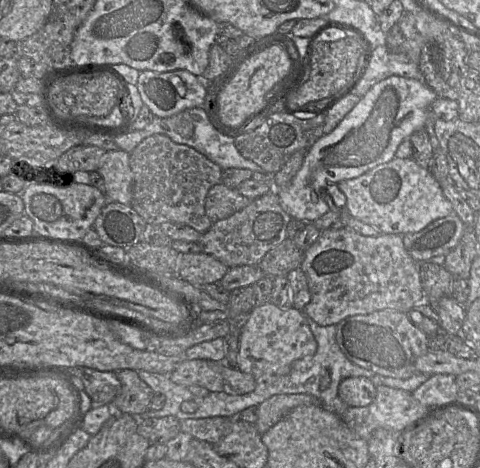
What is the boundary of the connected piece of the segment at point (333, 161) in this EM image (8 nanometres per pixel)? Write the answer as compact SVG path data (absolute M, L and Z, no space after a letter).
M390 76L376 83L332 132L320 137L307 151L303 164L291 184L277 191L281 207L292 219L311 222L331 211L324 199L325 193L331 196L337 209L346 207L347 197L339 189L338 184L342 180L357 178L374 167L394 159L398 146L405 139L409 139L415 131L425 128L431 104L437 97L434 90L416 79Z

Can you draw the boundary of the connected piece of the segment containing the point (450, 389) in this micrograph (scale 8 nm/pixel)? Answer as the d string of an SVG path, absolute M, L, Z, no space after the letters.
M435 374L412 392L413 397L427 408L450 401L457 397L455 376Z

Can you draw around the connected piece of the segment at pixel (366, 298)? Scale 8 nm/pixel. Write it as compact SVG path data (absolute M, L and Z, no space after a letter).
M348 227L321 231L318 239L305 252L301 263L311 294L309 303L303 309L304 314L321 326L329 326L336 325L350 316L366 315L385 309L408 313L414 306L424 302L419 263L406 251L402 236L380 234L368 237Z

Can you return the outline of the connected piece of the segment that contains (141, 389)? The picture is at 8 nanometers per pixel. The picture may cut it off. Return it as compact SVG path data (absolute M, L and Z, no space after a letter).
M135 370L115 371L120 381L120 389L111 406L116 413L140 415L149 410L153 390L138 377Z

